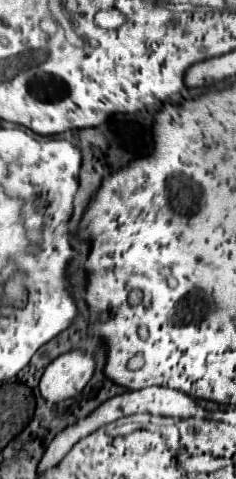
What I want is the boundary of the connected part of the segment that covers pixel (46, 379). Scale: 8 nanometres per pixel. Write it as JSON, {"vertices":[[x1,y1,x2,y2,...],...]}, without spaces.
{"vertices":[[83,350,67,352,45,368,39,382,39,392,51,404,73,398,85,388,93,376,93,370,95,362,91,354]]}

